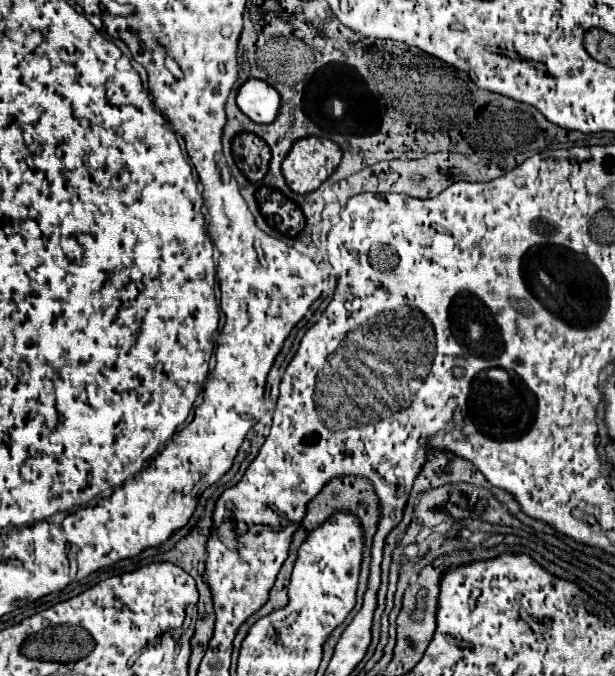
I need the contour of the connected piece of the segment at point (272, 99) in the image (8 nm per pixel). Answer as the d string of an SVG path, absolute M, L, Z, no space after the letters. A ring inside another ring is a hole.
M248 79L236 97L238 107L254 123L272 123L280 113L280 93L262 79Z

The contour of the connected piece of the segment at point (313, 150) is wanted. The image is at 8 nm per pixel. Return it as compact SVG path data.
M304 137L294 143L282 163L282 175L294 193L316 191L340 165L342 149L324 137Z

